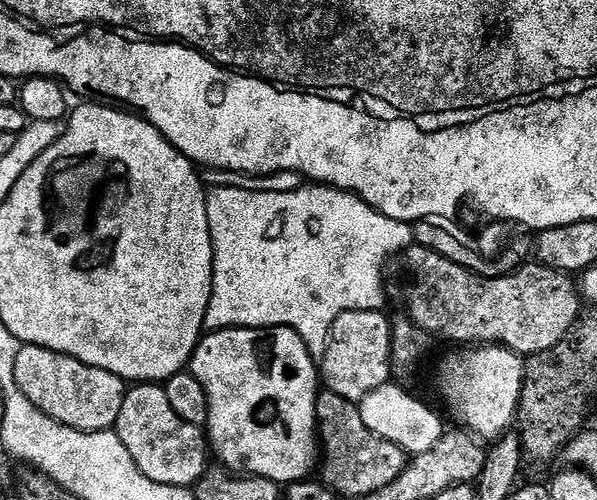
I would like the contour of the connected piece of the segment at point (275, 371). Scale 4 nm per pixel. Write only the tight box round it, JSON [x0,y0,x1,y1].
[189,326,321,484]

